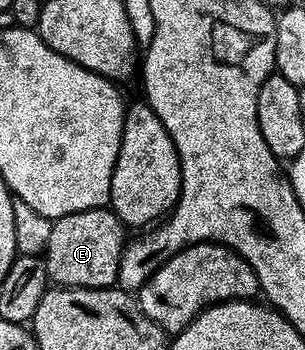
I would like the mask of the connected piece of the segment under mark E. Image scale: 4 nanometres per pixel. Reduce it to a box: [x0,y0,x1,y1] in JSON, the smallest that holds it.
[45,207,129,288]

